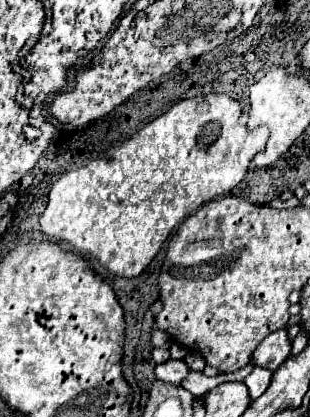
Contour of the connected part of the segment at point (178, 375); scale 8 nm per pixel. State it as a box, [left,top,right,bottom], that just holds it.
[156,359,190,385]

